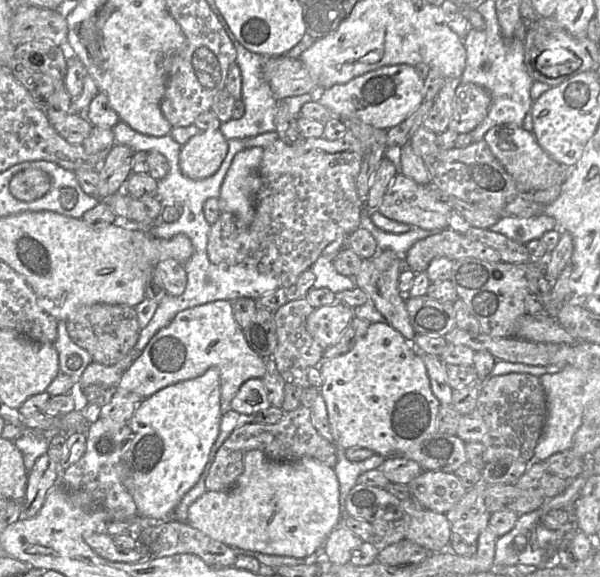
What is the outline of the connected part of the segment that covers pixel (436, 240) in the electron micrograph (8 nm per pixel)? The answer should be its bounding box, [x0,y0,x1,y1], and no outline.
[405,228,501,274]

